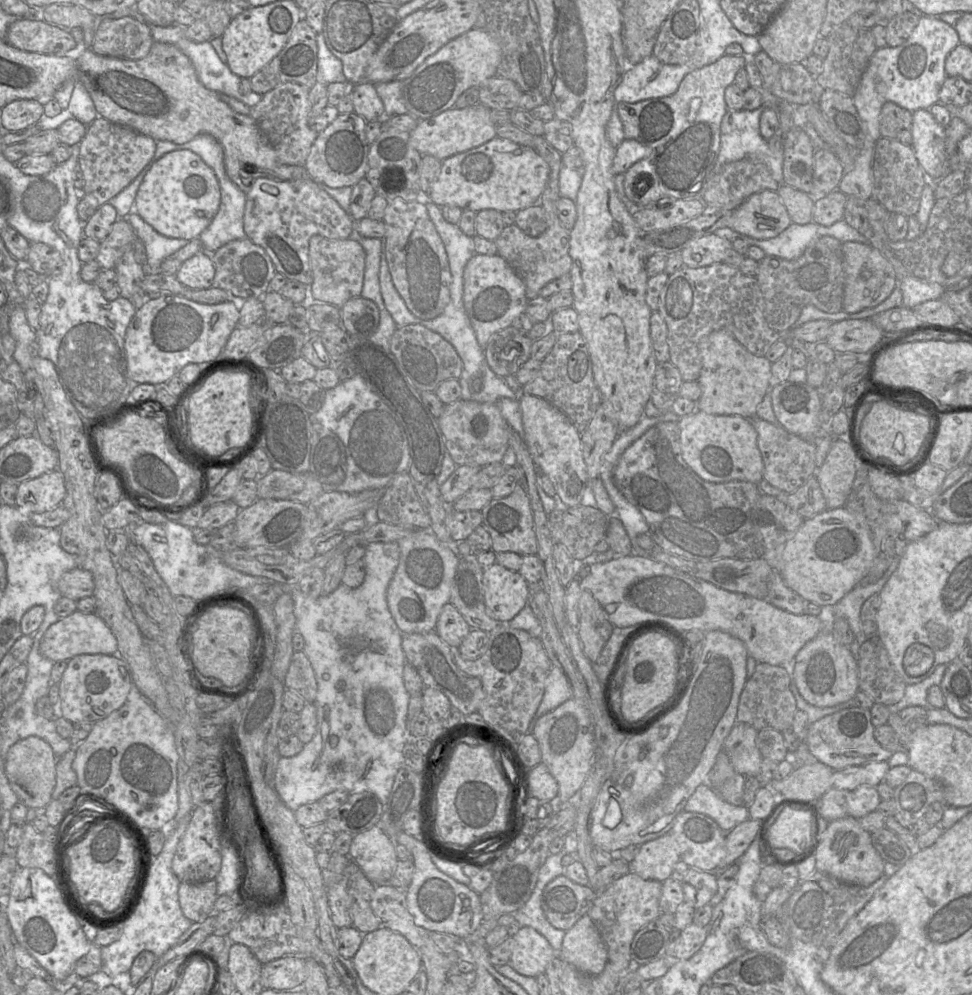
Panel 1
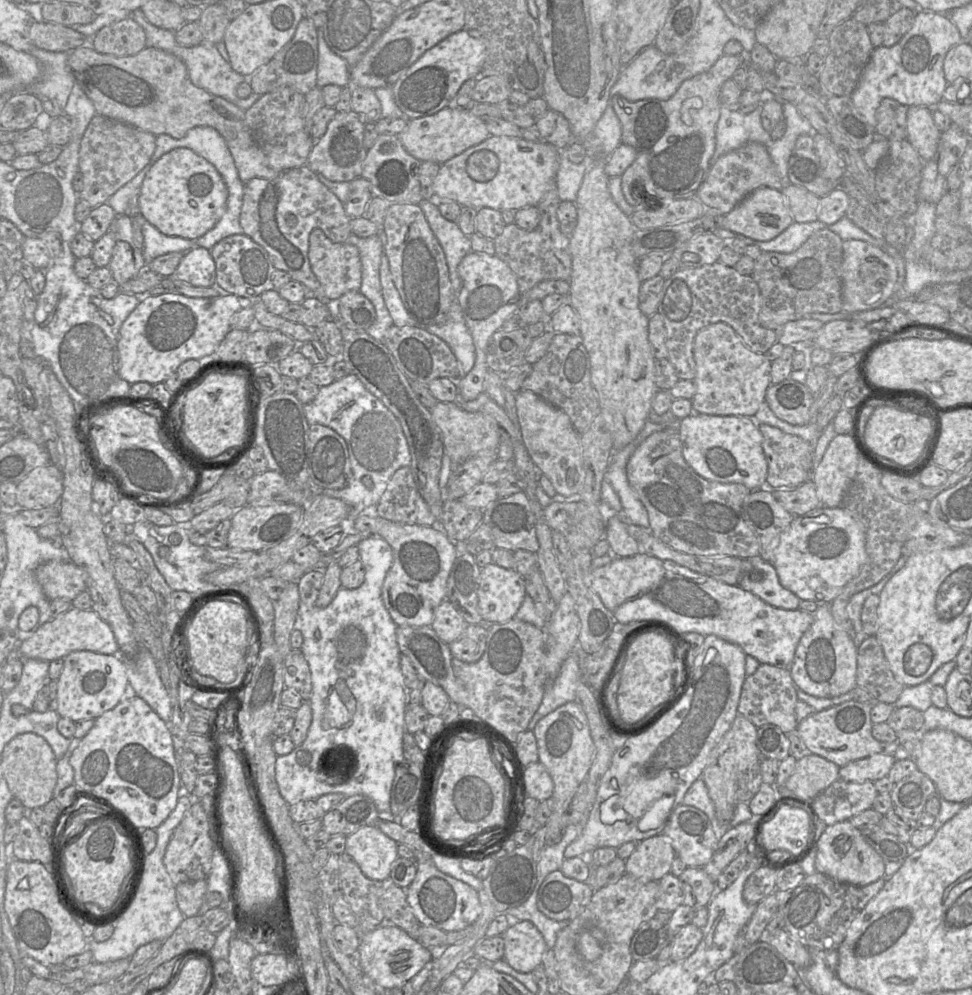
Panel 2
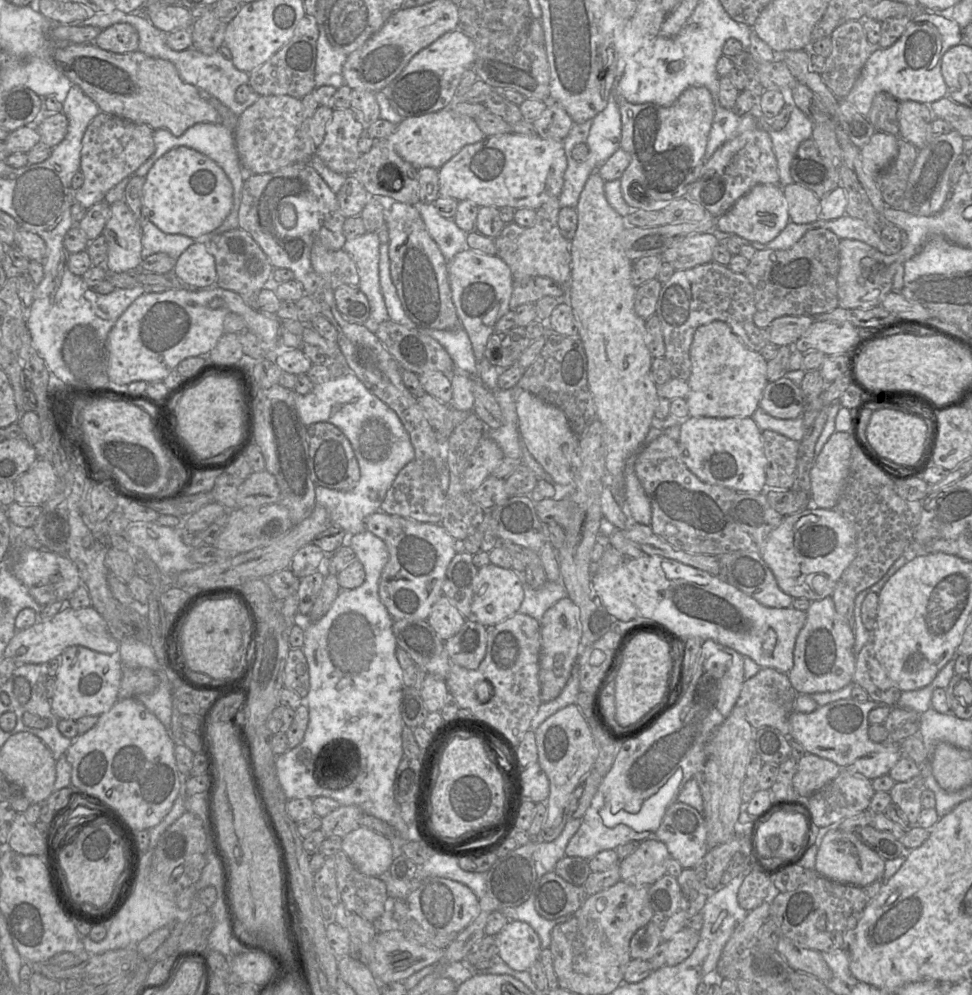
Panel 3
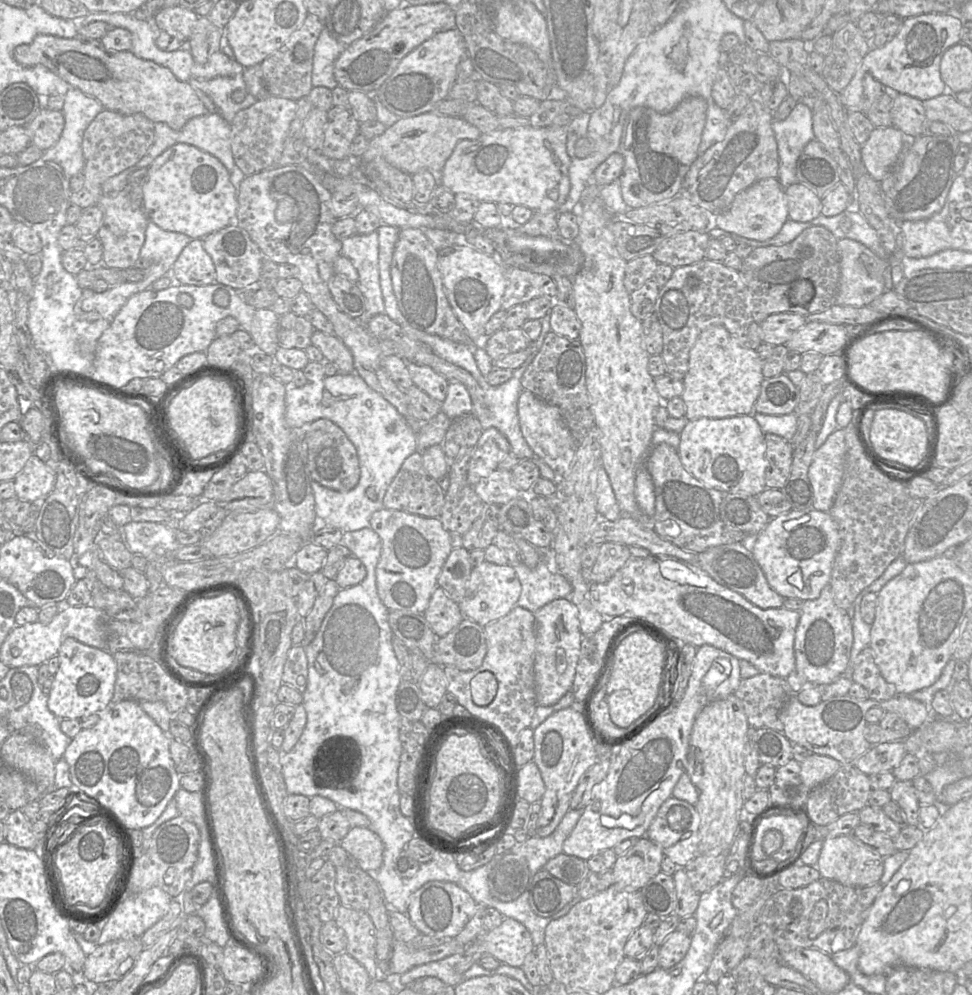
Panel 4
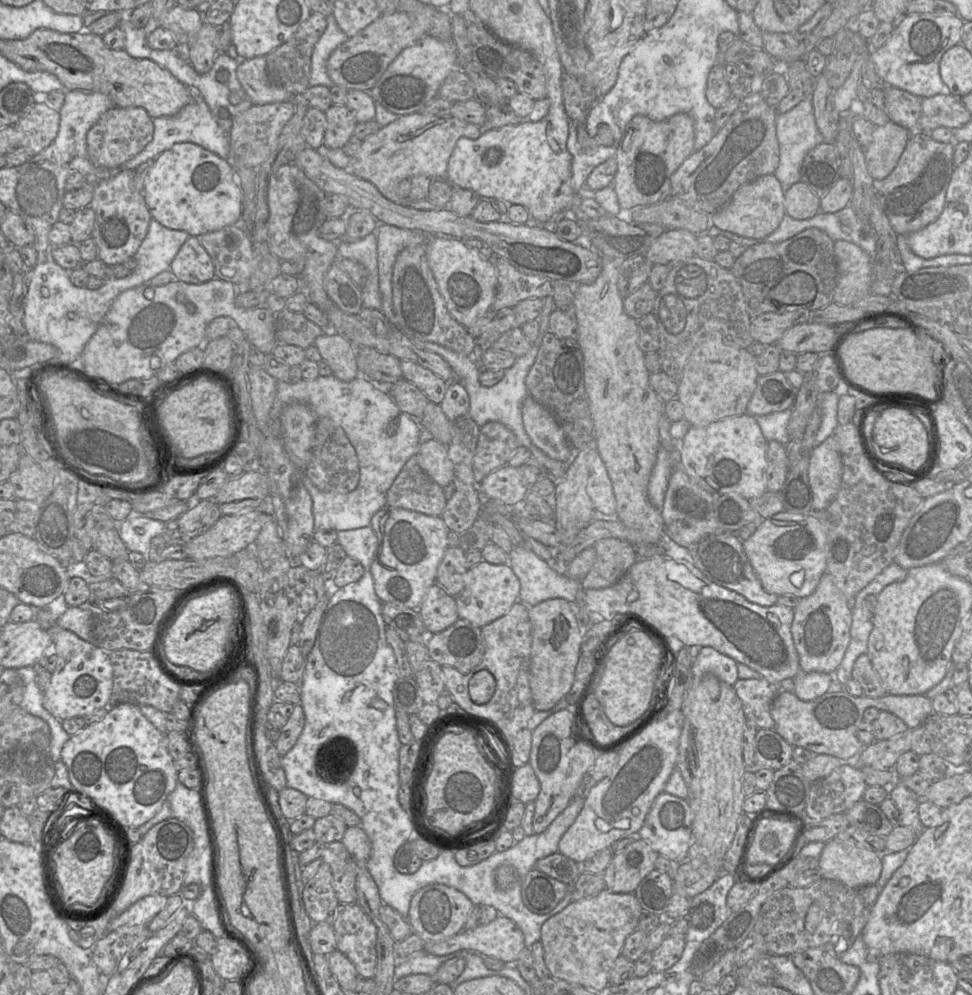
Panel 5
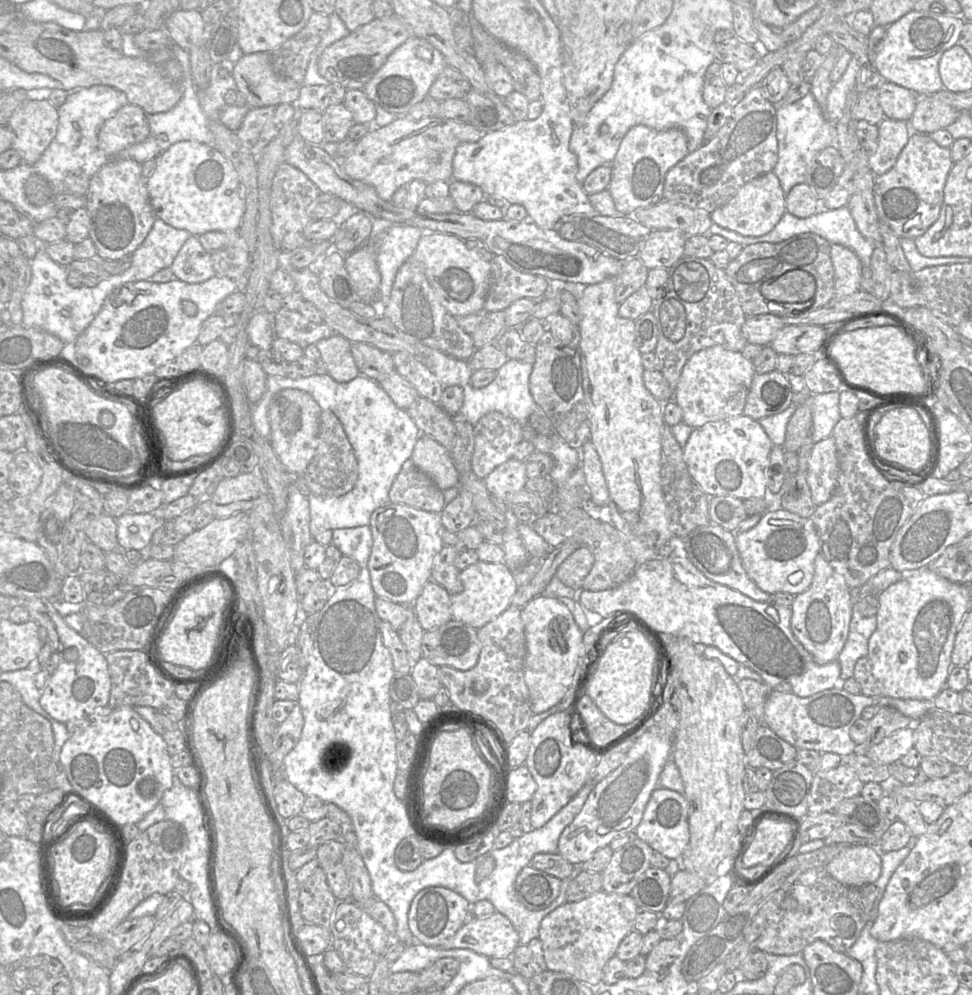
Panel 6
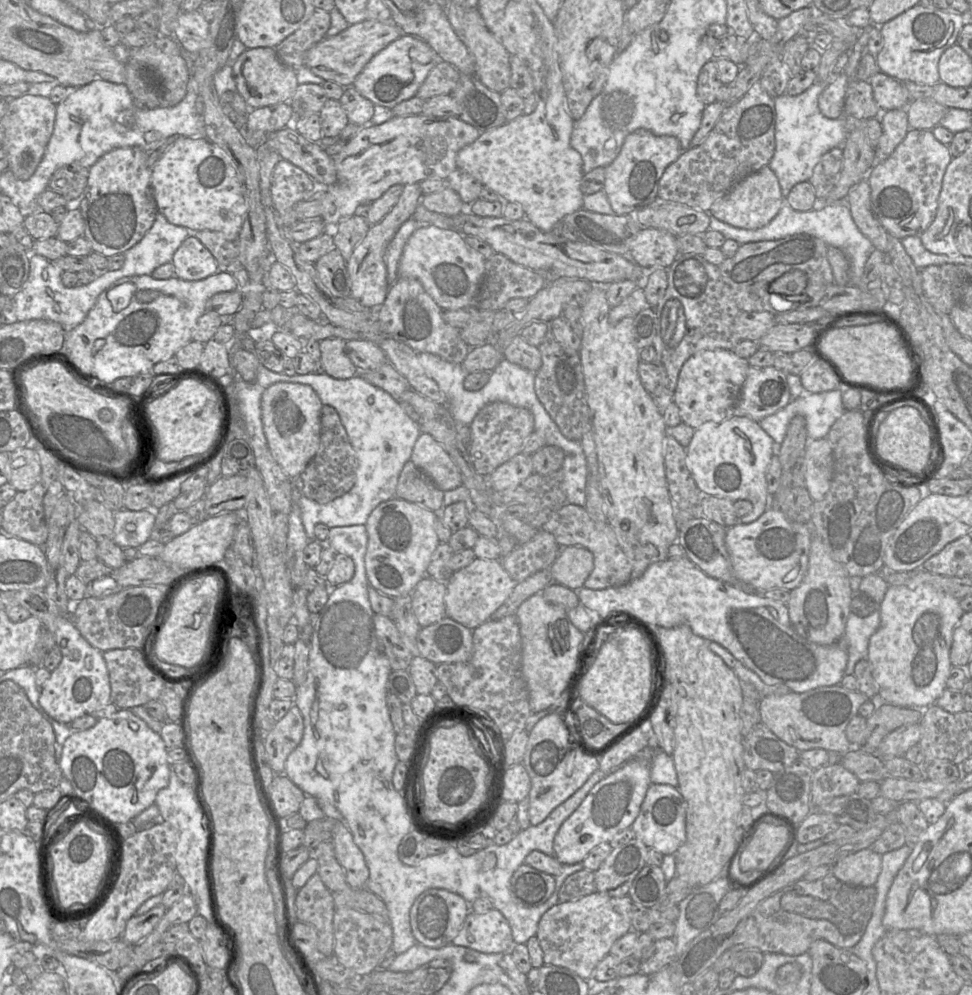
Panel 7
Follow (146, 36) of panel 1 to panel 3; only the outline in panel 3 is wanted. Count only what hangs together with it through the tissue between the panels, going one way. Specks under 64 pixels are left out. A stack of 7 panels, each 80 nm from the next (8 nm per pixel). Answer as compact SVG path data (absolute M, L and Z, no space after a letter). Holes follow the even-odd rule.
M117 23L102 29L94 43L101 49L123 54L138 50L139 35L128 23Z

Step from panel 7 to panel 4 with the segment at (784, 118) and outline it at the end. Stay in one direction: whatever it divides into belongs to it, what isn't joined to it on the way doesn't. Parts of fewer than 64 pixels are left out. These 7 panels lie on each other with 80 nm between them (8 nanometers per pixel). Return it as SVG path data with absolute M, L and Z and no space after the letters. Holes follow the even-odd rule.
M797 103L789 116L782 121L773 120L772 128L778 149L778 181L785 189L798 182L796 164L804 147L815 139L813 111Z

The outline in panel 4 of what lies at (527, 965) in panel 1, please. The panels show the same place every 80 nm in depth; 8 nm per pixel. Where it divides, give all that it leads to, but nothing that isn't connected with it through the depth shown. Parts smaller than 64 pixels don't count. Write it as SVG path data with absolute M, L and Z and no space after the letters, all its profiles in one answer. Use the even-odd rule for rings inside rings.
M504 918L497 928L483 932L474 941L481 942L500 963L512 967L522 967L526 956L535 949L527 928L513 918Z

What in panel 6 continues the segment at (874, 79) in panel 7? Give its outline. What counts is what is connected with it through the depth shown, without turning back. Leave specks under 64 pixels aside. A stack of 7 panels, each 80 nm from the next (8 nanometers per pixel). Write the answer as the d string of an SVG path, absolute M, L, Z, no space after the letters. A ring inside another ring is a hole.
M888 81L876 88L885 118L909 122L916 107L917 94Z

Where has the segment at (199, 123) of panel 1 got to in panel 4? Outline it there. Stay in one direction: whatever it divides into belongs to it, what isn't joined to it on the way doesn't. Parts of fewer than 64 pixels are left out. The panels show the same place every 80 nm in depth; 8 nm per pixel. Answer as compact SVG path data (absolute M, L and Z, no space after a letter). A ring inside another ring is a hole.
M38 35L30 44L19 45L14 49L13 57L24 67L43 65L54 74L66 81L70 87L97 99L105 109L121 114L131 115L141 113L153 123L164 122L173 130L181 130L192 118L207 114L209 111L196 95L196 89L187 82L180 81L173 72L151 60L137 57L131 51L107 49L100 40L84 40L79 36L74 38L59 38L49 35Z

